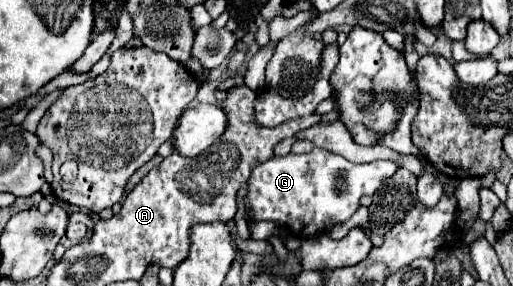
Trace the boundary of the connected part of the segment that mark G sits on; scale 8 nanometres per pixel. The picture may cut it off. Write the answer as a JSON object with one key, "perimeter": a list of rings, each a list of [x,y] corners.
{"perimeter":[[[315,147],[305,155],[285,155],[273,157],[263,165],[257,165],[249,177],[249,193],[245,199],[245,211],[257,221],[275,221],[287,227],[295,237],[307,239],[319,235],[335,225],[351,219],[357,211],[361,197],[373,195],[385,179],[397,171],[393,161],[373,161],[373,163],[351,163],[345,157],[331,153],[327,149]]]}

